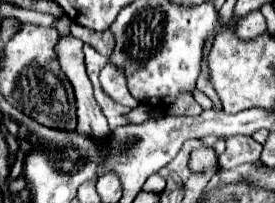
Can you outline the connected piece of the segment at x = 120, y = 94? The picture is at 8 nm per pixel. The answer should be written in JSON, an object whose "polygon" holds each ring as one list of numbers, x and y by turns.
{"polygon":[[106,64,104,70,100,72,100,82,102,82,102,88,104,92,116,100,118,104,124,104,128,108,138,108,140,102,128,92,128,86,126,86,126,74,120,66,114,66,114,64]]}

